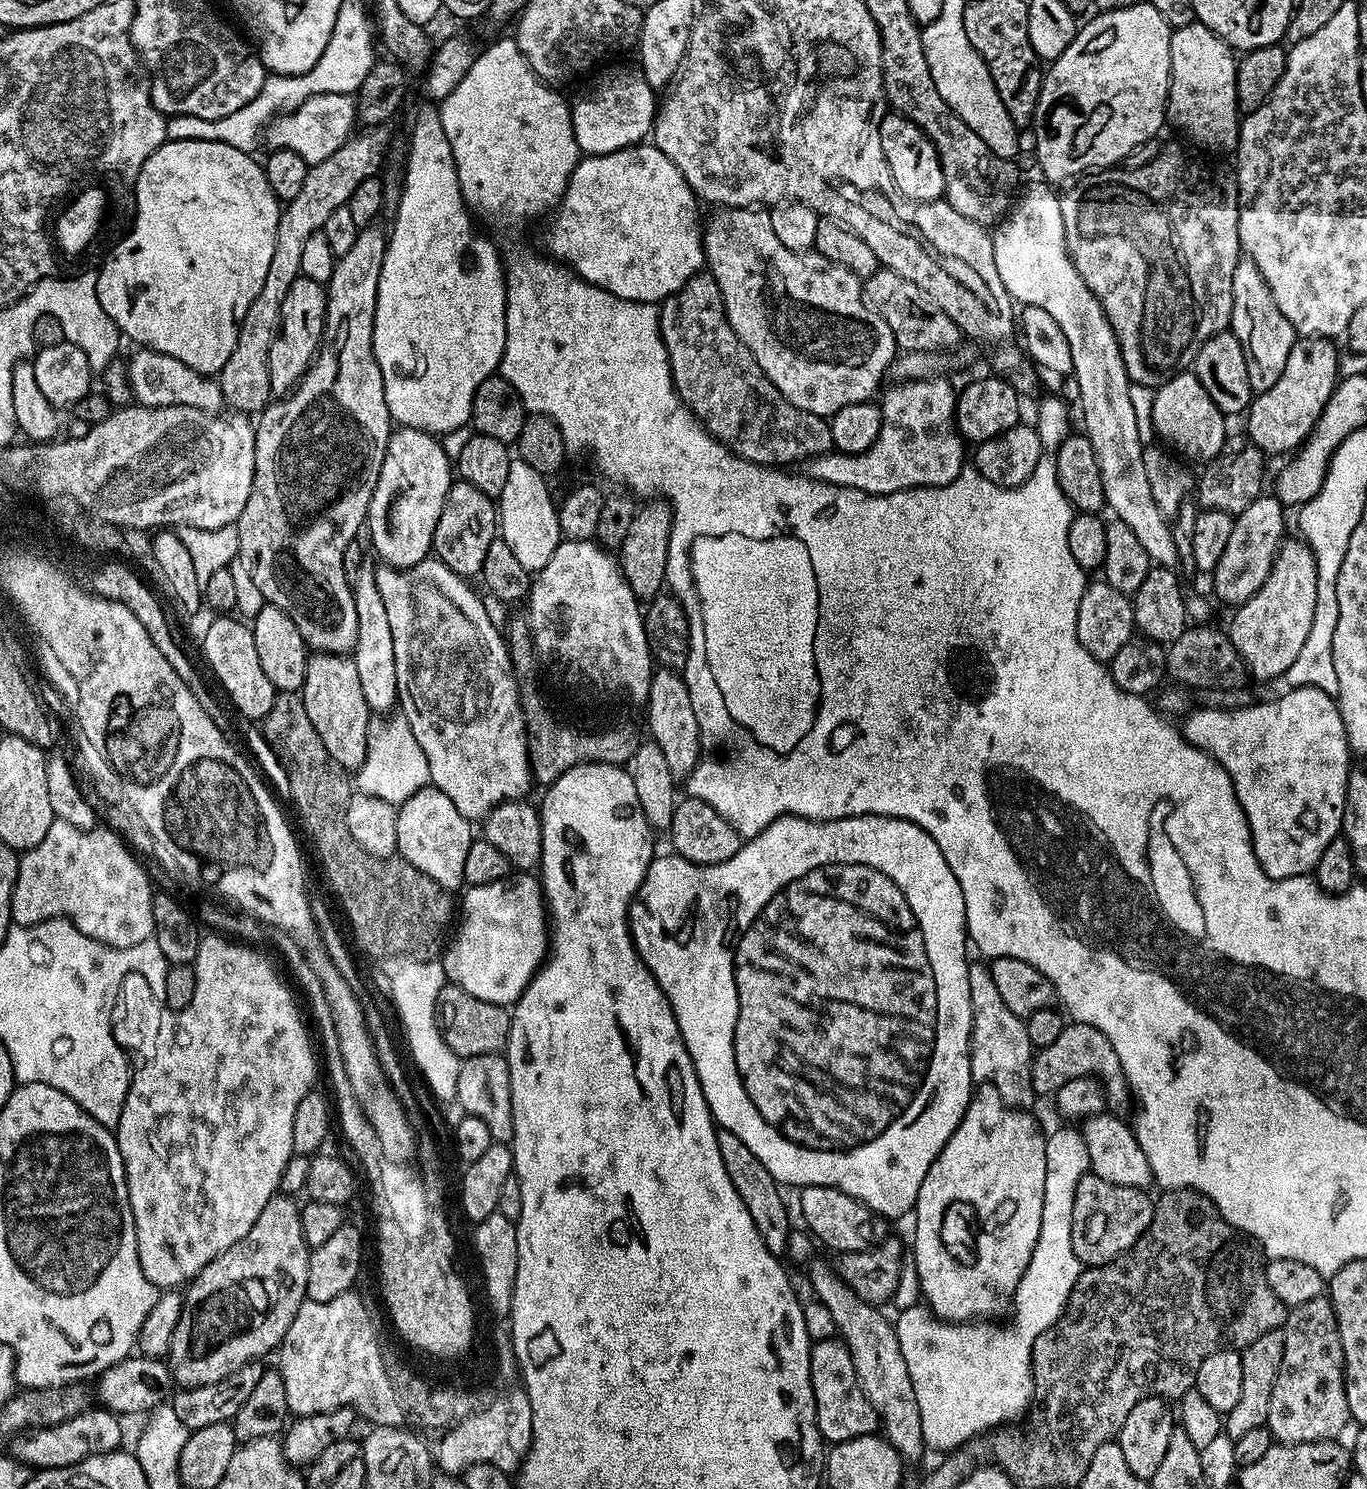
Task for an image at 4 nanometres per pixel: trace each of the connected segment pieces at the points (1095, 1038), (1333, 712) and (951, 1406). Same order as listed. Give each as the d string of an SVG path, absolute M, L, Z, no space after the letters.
M1065 1023L1062 1034L1054 1041L1054 1046L1046 1046L1039 1049L1032 1057L1032 1088L1037 1094L1055 1094L1059 1088L1066 1086L1070 1078L1082 1078L1094 1076L1103 1085L1109 1085L1109 1080L1120 1081L1120 1092L1115 1092L1111 1086L1105 1087L1107 1111L1111 1115L1124 1116L1131 1111L1134 1097L1131 1088L1125 1081L1125 1072L1122 1064L1118 1062L1118 1054L1114 1054L1114 1046L1110 1046L1110 1038L1102 1034L1092 1024Z
M1293 688L1290 695L1292 695L1292 716L1285 718L1285 725L1280 724L1279 718L1266 705L1260 704L1260 702L1252 703L1249 708L1233 708L1231 710L1200 708L1196 710L1196 713L1193 711L1187 717L1187 719L1189 718L1188 732L1186 731L1187 739L1191 740L1192 745L1200 749L1201 752L1206 752L1208 755L1213 756L1224 767L1226 774L1230 774L1230 782L1234 786L1238 802L1248 819L1248 829L1252 835L1252 849L1262 866L1262 870L1272 880L1285 880L1295 876L1309 875L1315 869L1318 858L1322 858L1322 850L1326 850L1326 846L1330 846L1330 842L1341 835L1340 823L1342 822L1342 810L1346 802L1346 782L1350 771L1350 763L1348 764L1348 756L1350 757L1348 735L1340 717L1339 703L1333 696L1317 688Z
M1064 1126L1068 1128L1060 1128L1056 1133L1049 1135L1046 1139L1046 1190L1042 1194L1042 1226L1038 1234L1038 1242L1034 1246L1034 1254L1030 1258L1030 1266L1026 1266L1026 1274L1022 1274L1022 1278L1016 1287L1016 1295L1014 1297L1014 1307L1012 1312L1012 1328L999 1328L998 1325L992 1324L996 1322L949 1322L940 1319L939 1316L933 1314L931 1308L923 1303L912 1304L909 1308L904 1308L900 1312L900 1317L895 1317L894 1327L896 1329L896 1337L898 1338L898 1346L902 1358L906 1358L906 1370L910 1370L910 1382L914 1386L914 1398L918 1398L918 1414L922 1418L922 1438L924 1439L925 1449L932 1448L939 1454L948 1454L953 1450L959 1449L968 1440L968 1436L972 1436L975 1432L987 1433L989 1430L995 1429L997 1426L1004 1426L1007 1420L1016 1420L1025 1415L1029 1411L1032 1403L1032 1351L1034 1350L1034 1338L1038 1338L1038 1334L1042 1334L1042 1330L1050 1330L1050 1326L1054 1326L1054 1322L1058 1322L1058 1318L1064 1312L1064 1308L1068 1304L1070 1294L1074 1290L1074 1282L1078 1282L1082 1271L1080 1259L1074 1254L1072 1249L1072 1211L1074 1210L1074 1194L1078 1190L1078 1182L1083 1176L1089 1175L1088 1155L1086 1154L1086 1142L1083 1135L1079 1131L1076 1132L1075 1127Z

